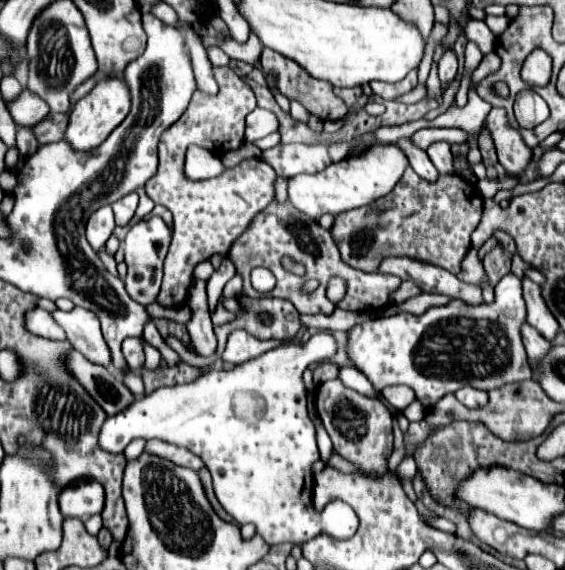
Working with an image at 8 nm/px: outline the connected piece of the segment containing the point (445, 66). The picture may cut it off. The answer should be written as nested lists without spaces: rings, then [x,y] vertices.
[[[453,49],[445,51],[441,61],[439,61],[439,79],[441,81],[451,81],[457,75],[457,55]]]

